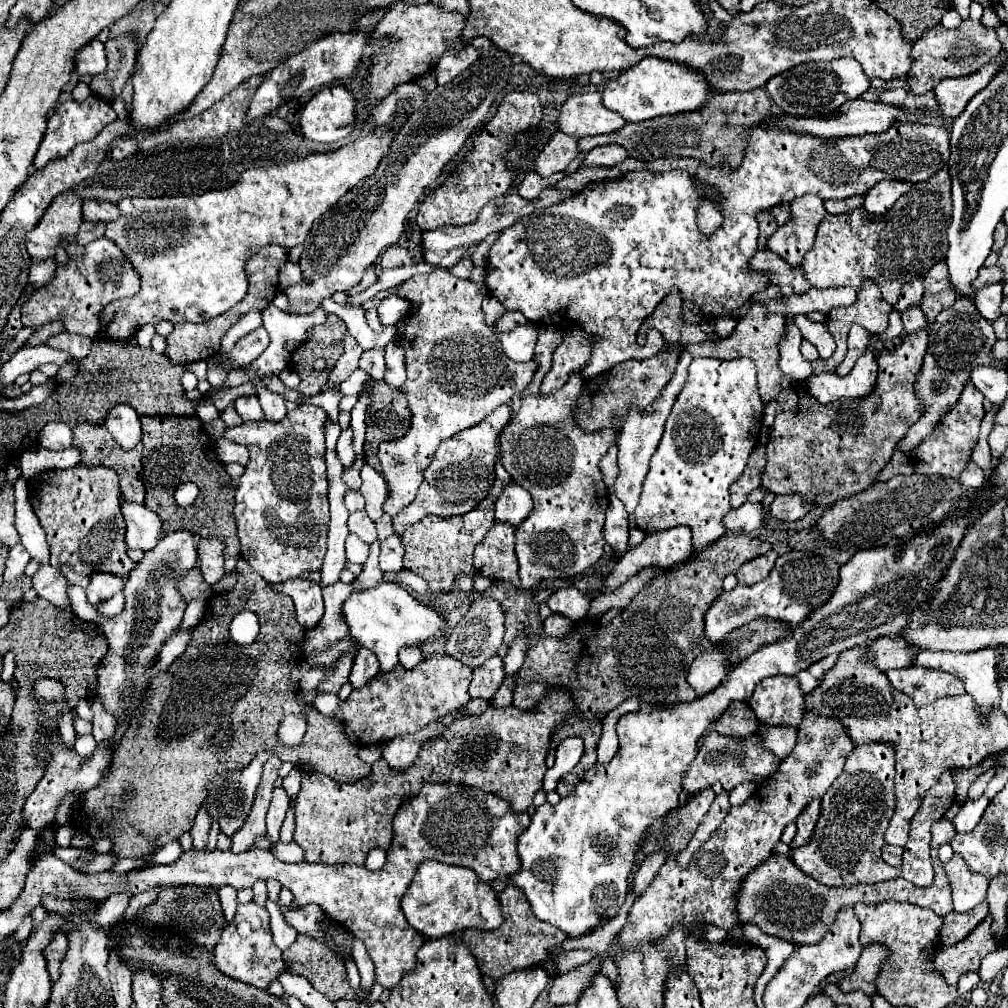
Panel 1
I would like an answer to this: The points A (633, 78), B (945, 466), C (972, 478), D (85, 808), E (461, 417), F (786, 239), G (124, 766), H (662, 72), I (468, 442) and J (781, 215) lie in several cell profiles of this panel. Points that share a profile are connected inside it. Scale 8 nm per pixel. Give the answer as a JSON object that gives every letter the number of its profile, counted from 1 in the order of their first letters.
{"A":1,"B":2,"C":3,"D":4,"E":5,"F":6,"G":4,"H":1,"I":7,"J":8}

